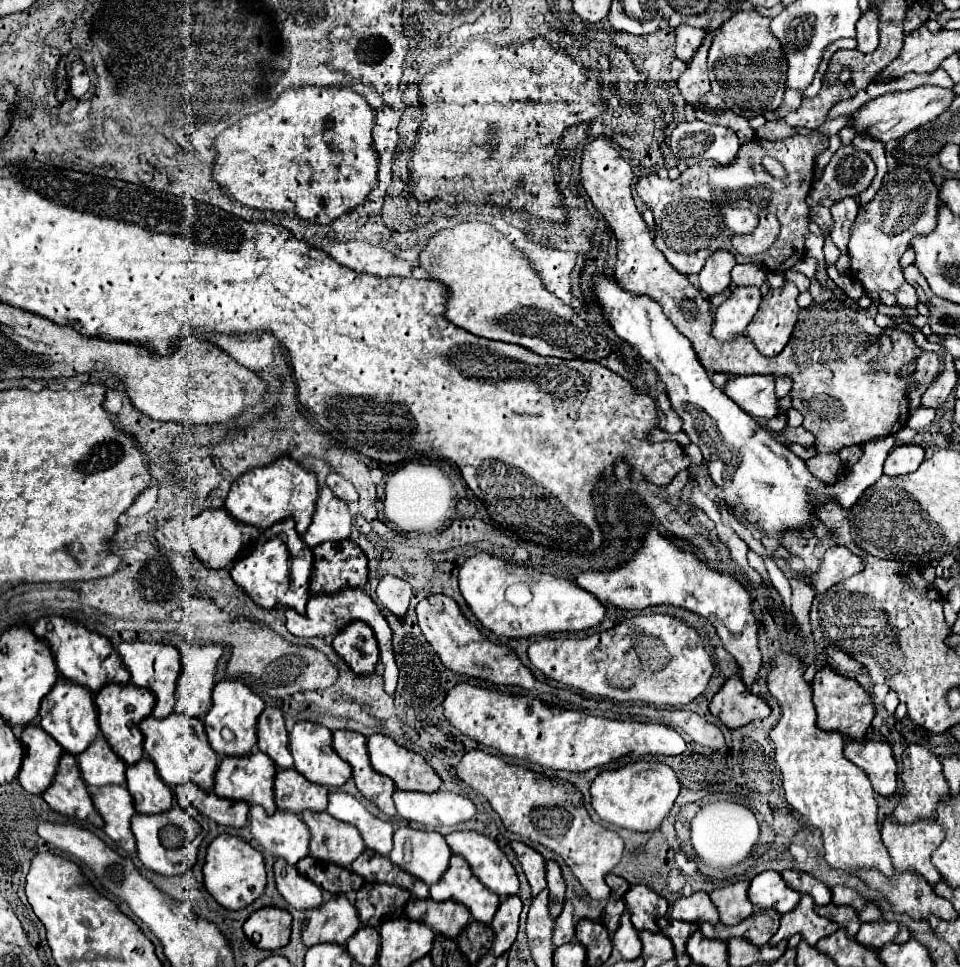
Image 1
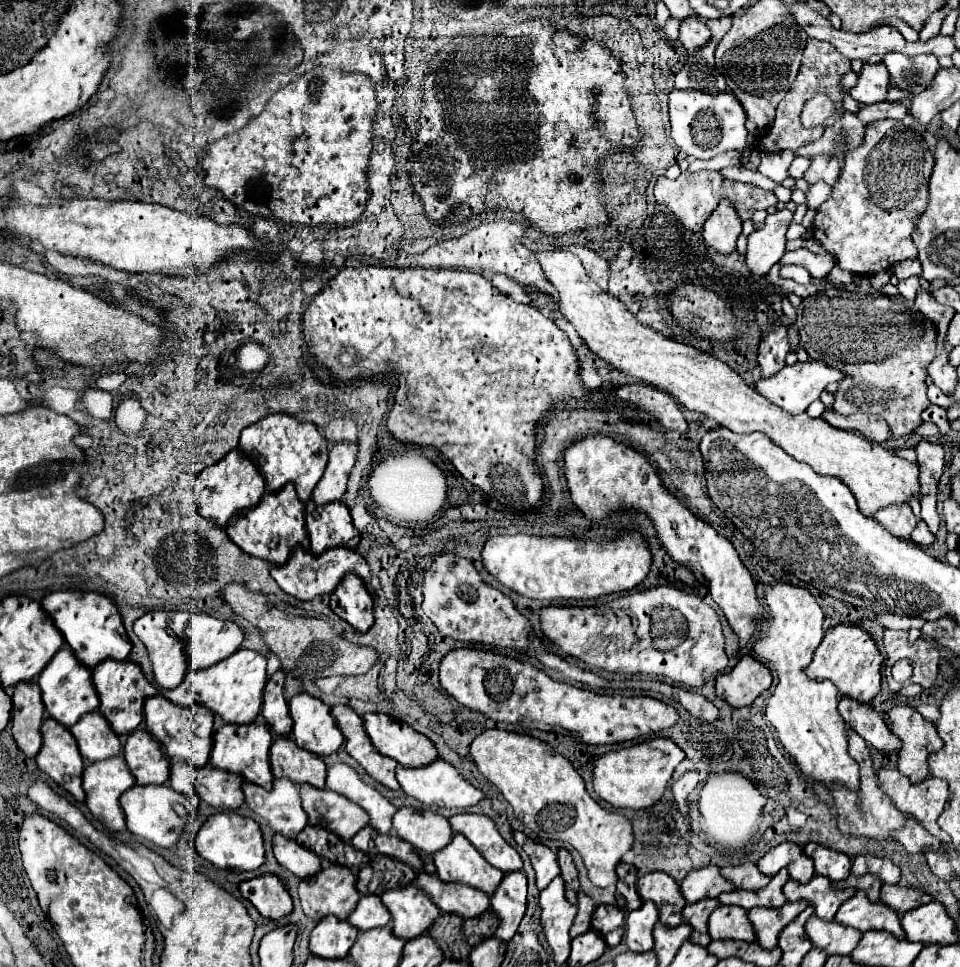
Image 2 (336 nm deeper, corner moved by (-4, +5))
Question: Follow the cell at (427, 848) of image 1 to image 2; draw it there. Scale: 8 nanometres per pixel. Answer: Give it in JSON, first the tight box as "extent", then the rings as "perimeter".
{"extent":[393,808,453,856],"perimeter":[[[415,808],[397,810],[393,816],[393,832],[401,840],[431,856],[445,848],[453,838],[453,830],[447,818],[435,814],[433,810],[419,812]]]}

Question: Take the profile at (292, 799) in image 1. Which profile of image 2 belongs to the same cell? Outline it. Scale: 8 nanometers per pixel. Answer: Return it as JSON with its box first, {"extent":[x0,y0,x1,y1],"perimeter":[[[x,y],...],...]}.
{"extent":[269,738,325,788],"perimeter":[[[275,738],[269,752],[269,764],[275,778],[289,778],[295,784],[325,788],[325,762],[317,754],[301,750],[291,738]]]}

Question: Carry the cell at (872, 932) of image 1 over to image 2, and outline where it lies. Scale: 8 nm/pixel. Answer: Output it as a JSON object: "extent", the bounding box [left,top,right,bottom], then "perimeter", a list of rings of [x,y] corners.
{"extent":[879,886,921,914],"perimeter":[[[883,886],[879,902],[893,908],[897,914],[905,914],[913,908],[921,906],[921,890],[915,888],[903,888],[903,886]]]}

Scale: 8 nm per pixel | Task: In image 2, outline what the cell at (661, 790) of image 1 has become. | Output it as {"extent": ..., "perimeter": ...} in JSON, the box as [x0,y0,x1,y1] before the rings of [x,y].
{"extent":[593,738,685,810],"perimeter":[[[653,738],[647,742],[635,744],[631,748],[621,748],[621,750],[603,754],[595,762],[593,786],[597,796],[615,808],[647,810],[663,798],[663,792],[681,760],[685,760],[685,754],[673,740]]]}

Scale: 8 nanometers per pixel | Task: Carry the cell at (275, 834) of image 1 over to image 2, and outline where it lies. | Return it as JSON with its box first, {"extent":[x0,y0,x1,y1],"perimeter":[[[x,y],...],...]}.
{"extent":[243,778,309,838],"perimeter":[[[287,778],[275,780],[273,790],[243,782],[243,794],[249,808],[267,820],[273,832],[283,834],[285,838],[297,838],[297,834],[309,824],[307,814],[301,808],[299,792]]]}

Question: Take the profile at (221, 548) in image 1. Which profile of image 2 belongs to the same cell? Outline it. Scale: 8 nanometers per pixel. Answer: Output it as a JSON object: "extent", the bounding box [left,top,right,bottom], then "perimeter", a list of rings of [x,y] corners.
{"extent":[195,450,265,528],"perimeter":[[[231,450],[223,460],[199,474],[195,482],[195,494],[199,496],[201,516],[213,520],[221,528],[227,528],[235,516],[247,512],[261,502],[265,494],[265,482],[263,476],[257,474],[257,468],[249,458],[245,458],[239,450]]]}

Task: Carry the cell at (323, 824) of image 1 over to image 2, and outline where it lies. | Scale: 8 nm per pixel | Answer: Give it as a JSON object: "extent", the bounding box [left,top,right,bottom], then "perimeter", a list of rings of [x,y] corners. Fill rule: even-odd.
{"extent":[299,784,369,842],"perimeter":[[[301,784],[299,794],[303,800],[303,810],[309,816],[309,824],[325,826],[325,830],[333,830],[333,834],[337,834],[343,842],[349,842],[359,830],[365,828],[365,824],[369,824],[367,812],[337,792],[331,792],[327,788],[319,790],[315,786]],[[317,802],[325,804],[327,808],[325,814],[321,814],[315,808]]]}

